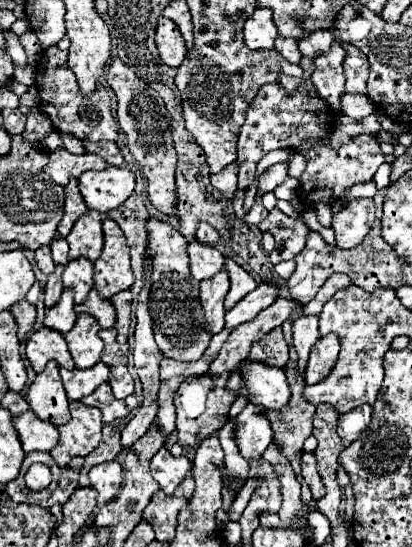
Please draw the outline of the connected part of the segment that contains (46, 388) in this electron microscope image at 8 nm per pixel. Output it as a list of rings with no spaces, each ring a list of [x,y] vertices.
[[[49,361],[45,371],[39,373],[29,385],[27,403],[41,421],[53,423],[57,427],[69,421],[69,399],[59,377],[57,361]]]

